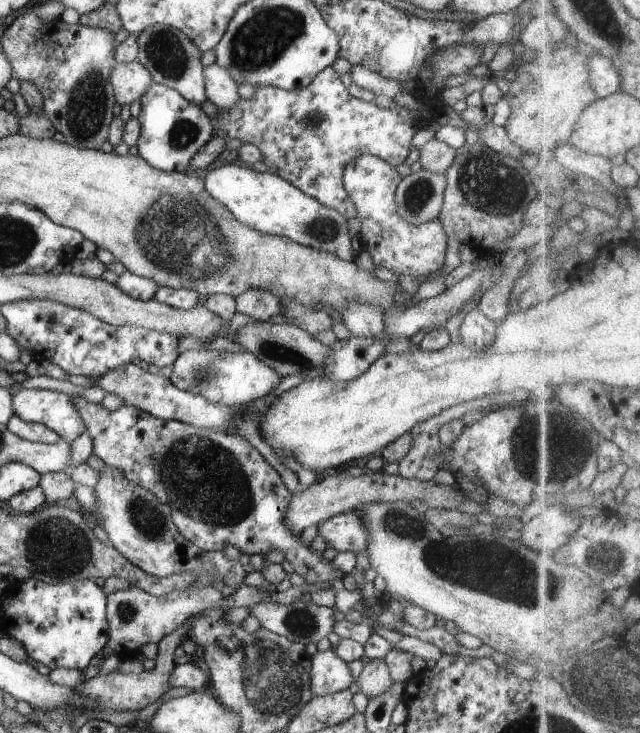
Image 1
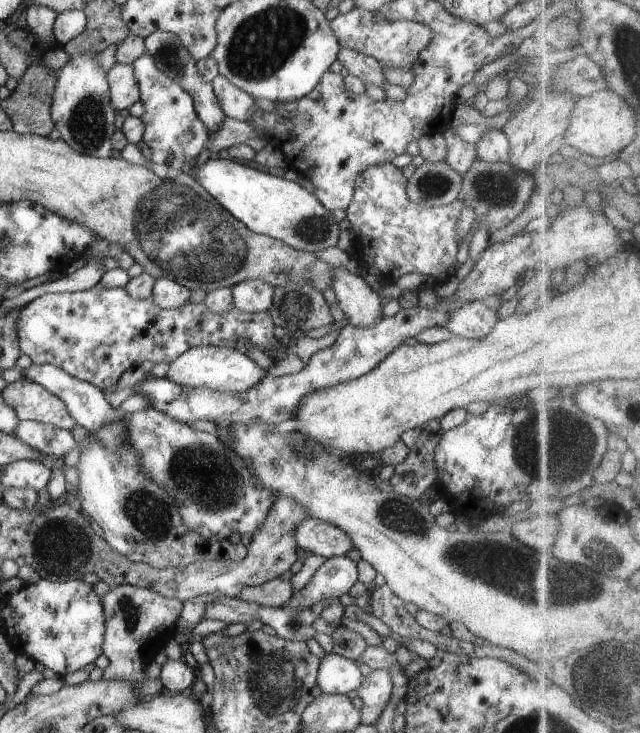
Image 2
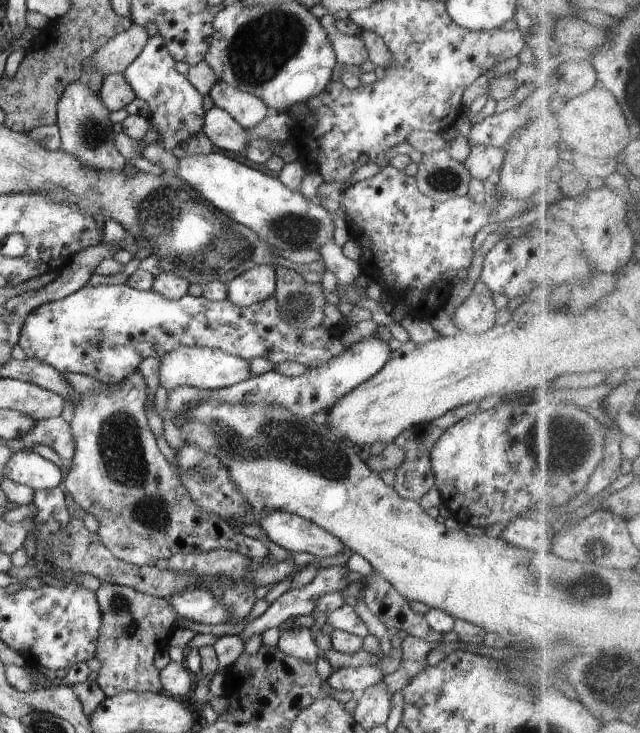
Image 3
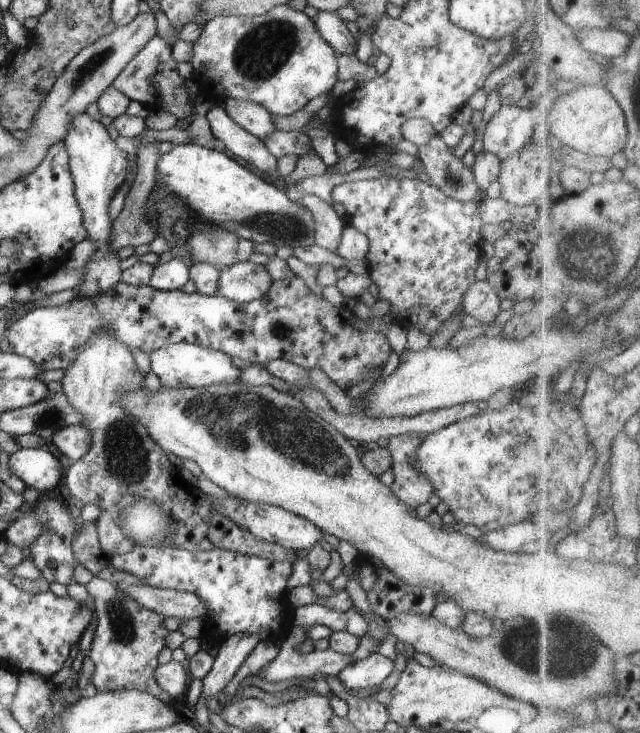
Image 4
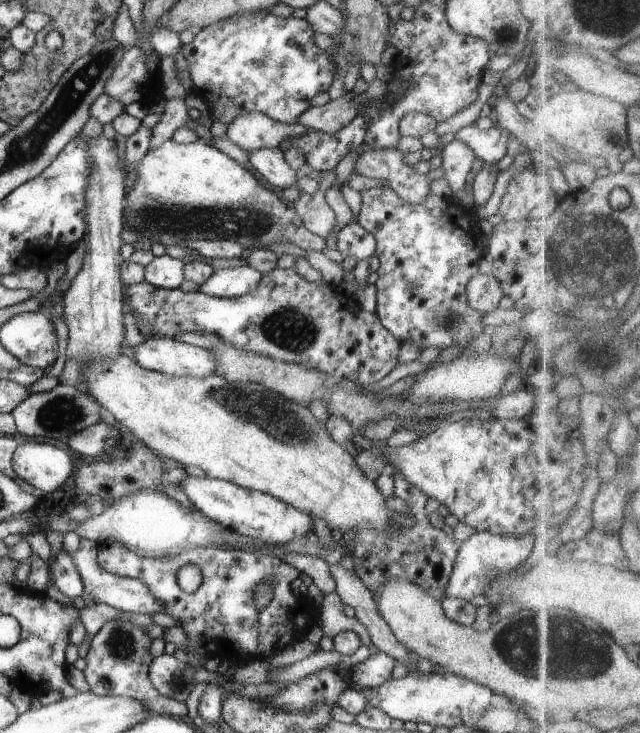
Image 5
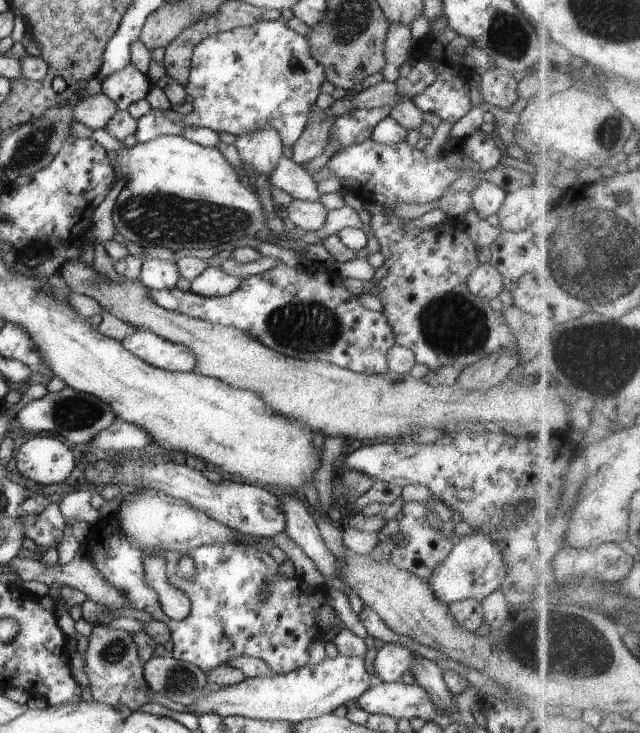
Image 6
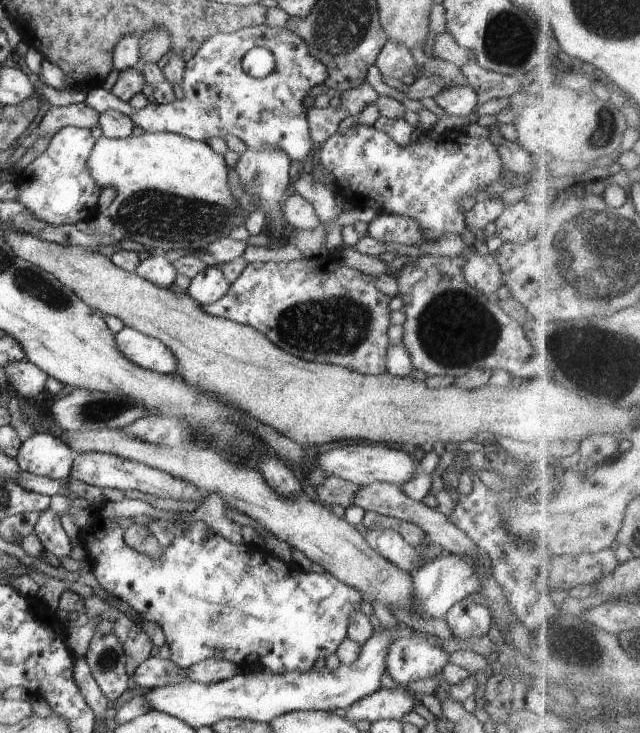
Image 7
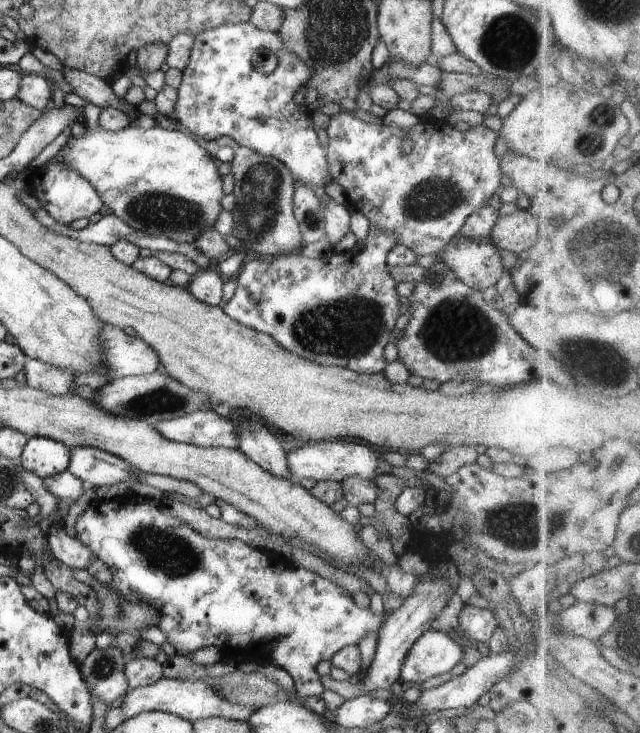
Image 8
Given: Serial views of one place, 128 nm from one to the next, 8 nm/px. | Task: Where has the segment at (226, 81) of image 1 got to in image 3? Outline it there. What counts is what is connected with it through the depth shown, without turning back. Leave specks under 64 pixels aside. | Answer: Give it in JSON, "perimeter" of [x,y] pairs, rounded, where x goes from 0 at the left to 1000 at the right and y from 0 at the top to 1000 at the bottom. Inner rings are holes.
{"perimeter":[[[339,109],[328,121],[327,130],[334,143],[356,153],[384,177],[397,175],[422,151],[406,134],[378,126],[356,112]]]}

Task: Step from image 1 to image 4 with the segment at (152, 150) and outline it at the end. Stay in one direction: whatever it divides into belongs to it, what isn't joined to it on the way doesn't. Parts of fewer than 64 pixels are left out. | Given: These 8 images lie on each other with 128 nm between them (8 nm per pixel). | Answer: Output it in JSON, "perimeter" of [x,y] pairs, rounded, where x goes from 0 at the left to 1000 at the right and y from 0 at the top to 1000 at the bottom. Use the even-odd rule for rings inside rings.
{"perimeter":[[[247,46],[200,85],[200,90],[175,112],[178,120],[191,124],[203,136],[214,136],[233,149],[264,146],[275,164],[302,156],[303,136],[309,124],[302,115],[278,98],[278,86],[269,79],[266,61]]]}

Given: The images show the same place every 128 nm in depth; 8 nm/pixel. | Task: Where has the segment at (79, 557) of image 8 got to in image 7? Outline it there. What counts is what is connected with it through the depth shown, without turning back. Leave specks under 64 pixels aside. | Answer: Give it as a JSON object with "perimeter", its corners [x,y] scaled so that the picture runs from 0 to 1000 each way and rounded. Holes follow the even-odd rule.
{"perimeter":[[[78,696],[66,697],[53,727],[72,753],[80,753],[91,763],[106,763],[111,759],[114,748],[106,729],[97,719],[94,705],[86,704],[86,700]]]}

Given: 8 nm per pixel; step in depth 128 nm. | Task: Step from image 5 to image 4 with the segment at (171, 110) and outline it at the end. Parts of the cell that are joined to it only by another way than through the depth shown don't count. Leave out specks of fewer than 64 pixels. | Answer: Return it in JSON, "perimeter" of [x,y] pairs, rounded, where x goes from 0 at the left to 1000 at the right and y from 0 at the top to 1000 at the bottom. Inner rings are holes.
{"perimeter":[[[244,194],[244,196],[222,199],[222,202],[214,206],[214,235],[206,254],[203,254],[203,259],[200,261],[197,273],[194,273],[192,286],[175,306],[172,333],[175,333],[175,341],[178,341],[178,344],[184,344],[194,337],[209,340],[213,336],[234,333],[245,322],[241,311],[231,308],[231,300],[228,300],[228,276],[234,273],[238,259],[241,259],[241,254],[244,254],[244,221],[247,216],[252,216],[247,202],[250,202],[250,195]]]}

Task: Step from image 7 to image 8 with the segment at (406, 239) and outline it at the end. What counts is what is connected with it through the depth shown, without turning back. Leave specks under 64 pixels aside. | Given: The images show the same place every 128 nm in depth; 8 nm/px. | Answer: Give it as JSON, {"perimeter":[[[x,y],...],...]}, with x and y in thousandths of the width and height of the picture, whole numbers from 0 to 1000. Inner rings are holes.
{"perimeter":[[[581,308],[578,314],[581,314],[581,338],[575,338],[575,341],[569,340],[558,341],[556,344],[544,342],[530,345],[520,340],[492,353],[472,349],[467,344],[441,347],[441,349],[425,349],[420,353],[398,352],[397,349],[386,351],[369,374],[370,393],[367,400],[355,415],[347,419],[350,428],[355,428],[363,437],[369,437],[369,439],[381,445],[395,447],[413,456],[420,456],[441,475],[453,477],[456,483],[472,486],[472,488],[478,488],[478,491],[484,488],[484,494],[494,494],[494,497],[500,498],[531,499],[563,510],[597,509],[605,498],[603,490],[600,488],[600,473],[606,464],[609,464],[609,456],[613,456],[616,450],[616,443],[625,430],[625,417],[628,417],[628,415],[625,415],[625,402],[619,398],[619,390],[622,390],[623,385],[622,382],[616,382],[614,377],[609,377],[609,371],[606,371],[606,366],[603,366],[603,349],[606,344],[622,333],[622,322],[613,319],[613,317],[600,317],[600,314],[591,311],[591,308]]]}

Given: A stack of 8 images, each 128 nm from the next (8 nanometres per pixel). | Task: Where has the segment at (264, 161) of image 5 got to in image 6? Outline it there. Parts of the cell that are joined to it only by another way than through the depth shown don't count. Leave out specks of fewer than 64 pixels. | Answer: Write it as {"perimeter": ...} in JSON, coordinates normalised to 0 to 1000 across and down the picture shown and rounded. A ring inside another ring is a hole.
{"perimeter":[[[441,213],[434,226],[422,232],[419,246],[428,258],[438,256],[456,267],[472,273],[500,274],[502,265],[497,262],[494,246],[456,217]]]}

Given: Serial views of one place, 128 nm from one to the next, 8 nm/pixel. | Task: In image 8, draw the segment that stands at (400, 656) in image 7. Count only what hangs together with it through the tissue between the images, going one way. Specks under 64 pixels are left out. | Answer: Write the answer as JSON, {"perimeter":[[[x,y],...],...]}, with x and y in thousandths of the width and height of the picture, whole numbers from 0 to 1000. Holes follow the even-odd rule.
{"perimeter":[[[667,859],[644,879],[623,917],[623,930],[656,937],[673,922],[703,917],[722,902],[723,884],[698,864]]]}

